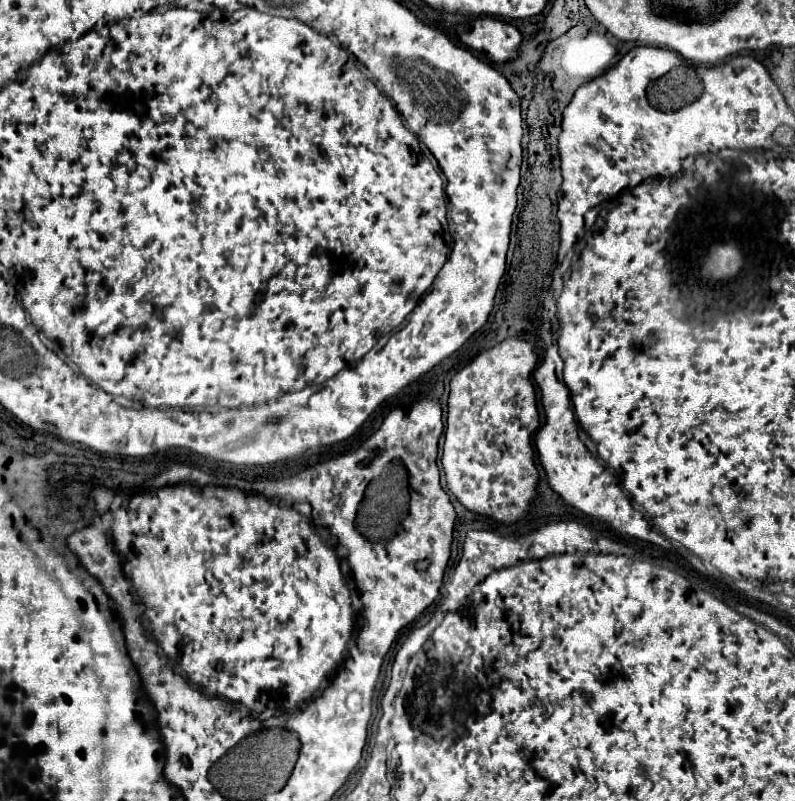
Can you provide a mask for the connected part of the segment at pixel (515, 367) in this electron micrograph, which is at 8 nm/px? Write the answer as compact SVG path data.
M521 337L505 339L493 349L477 355L457 375L453 375L449 383L451 391L447 399L447 431L441 459L447 487L463 507L499 523L513 523L521 519L529 511L531 501L537 497L535 487L539 481L539 471L533 463L531 447L533 435L539 429L539 411L531 383L531 373L537 367L537 361L535 345L531 341Z

